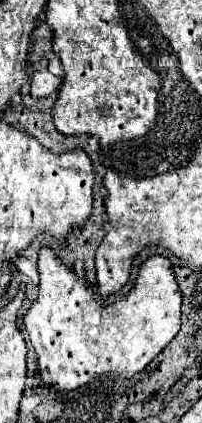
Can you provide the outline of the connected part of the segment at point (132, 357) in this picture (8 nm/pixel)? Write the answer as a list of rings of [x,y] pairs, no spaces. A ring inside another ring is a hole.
[[[45,245],[39,249],[37,265],[41,277],[39,295],[31,309],[25,313],[23,325],[39,359],[39,377],[45,387],[55,389],[57,393],[67,393],[83,387],[101,375],[109,375],[113,379],[133,379],[151,363],[153,357],[157,357],[169,345],[181,327],[181,293],[171,261],[161,255],[153,255],[141,265],[131,293],[113,305],[99,305],[93,299],[91,285],[87,281],[79,281],[75,271],[65,267],[63,261]]]

